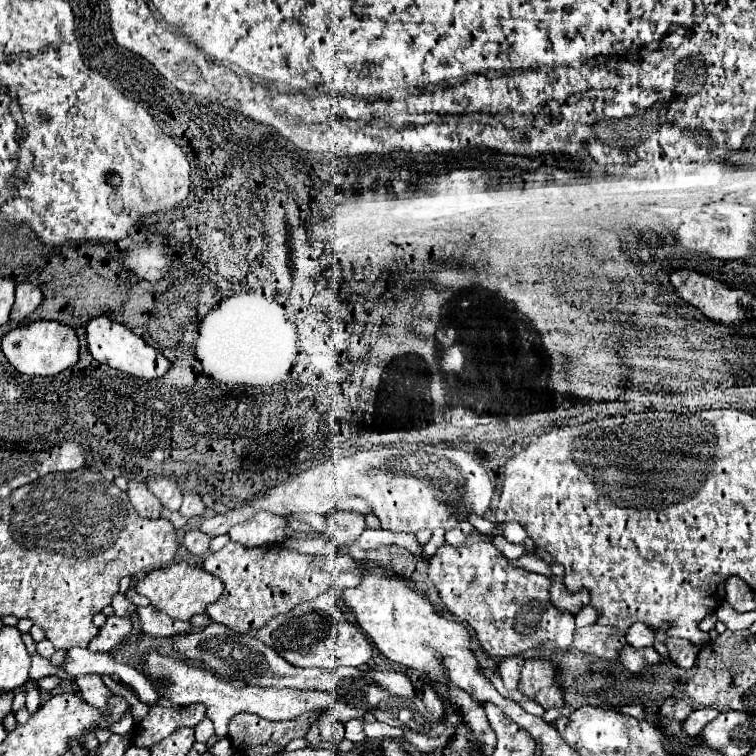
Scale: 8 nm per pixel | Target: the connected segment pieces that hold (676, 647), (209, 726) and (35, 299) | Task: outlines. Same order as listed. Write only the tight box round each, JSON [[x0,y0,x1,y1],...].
[[665,637,699,669],[195,717,213,741],[11,283,43,325]]

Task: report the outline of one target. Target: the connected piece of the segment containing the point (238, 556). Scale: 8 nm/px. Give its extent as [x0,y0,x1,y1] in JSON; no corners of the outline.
[203,541,329,633]

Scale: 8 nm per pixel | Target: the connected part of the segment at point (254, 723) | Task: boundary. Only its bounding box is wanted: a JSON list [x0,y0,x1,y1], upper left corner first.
[229,712,318,751]

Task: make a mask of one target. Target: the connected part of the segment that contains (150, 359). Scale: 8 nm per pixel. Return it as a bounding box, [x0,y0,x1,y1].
[85,315,169,379]

